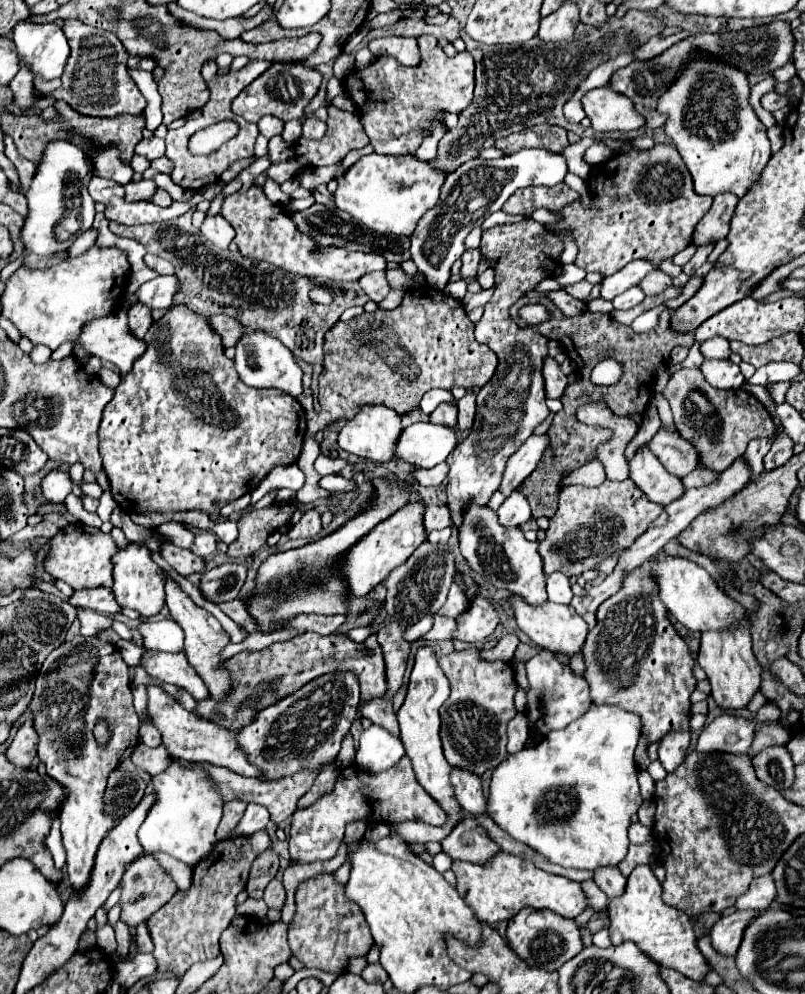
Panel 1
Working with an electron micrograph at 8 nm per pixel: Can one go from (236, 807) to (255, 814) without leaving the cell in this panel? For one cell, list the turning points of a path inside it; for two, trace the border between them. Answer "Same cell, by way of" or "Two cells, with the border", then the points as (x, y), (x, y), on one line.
Two cells, with the border (227, 839), (230, 832), (234, 830), (242, 819), (247, 803)

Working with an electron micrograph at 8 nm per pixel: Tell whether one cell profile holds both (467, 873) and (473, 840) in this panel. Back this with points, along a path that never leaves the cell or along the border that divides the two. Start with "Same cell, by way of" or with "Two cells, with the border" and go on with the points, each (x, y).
Two cells, with the border (453, 861), (466, 861), (479, 864), (480, 866), (485, 866), (490, 860), (492, 860), (492, 858), (494, 858), (494, 856), (497, 856), (501, 851)

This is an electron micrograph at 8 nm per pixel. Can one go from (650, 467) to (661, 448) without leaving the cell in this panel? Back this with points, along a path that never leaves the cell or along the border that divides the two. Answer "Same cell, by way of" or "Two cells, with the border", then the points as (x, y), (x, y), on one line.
Two cells, with the border (646, 445), (647, 449), (650, 449), (651, 453), (662, 462), (666, 470), (682, 478)

